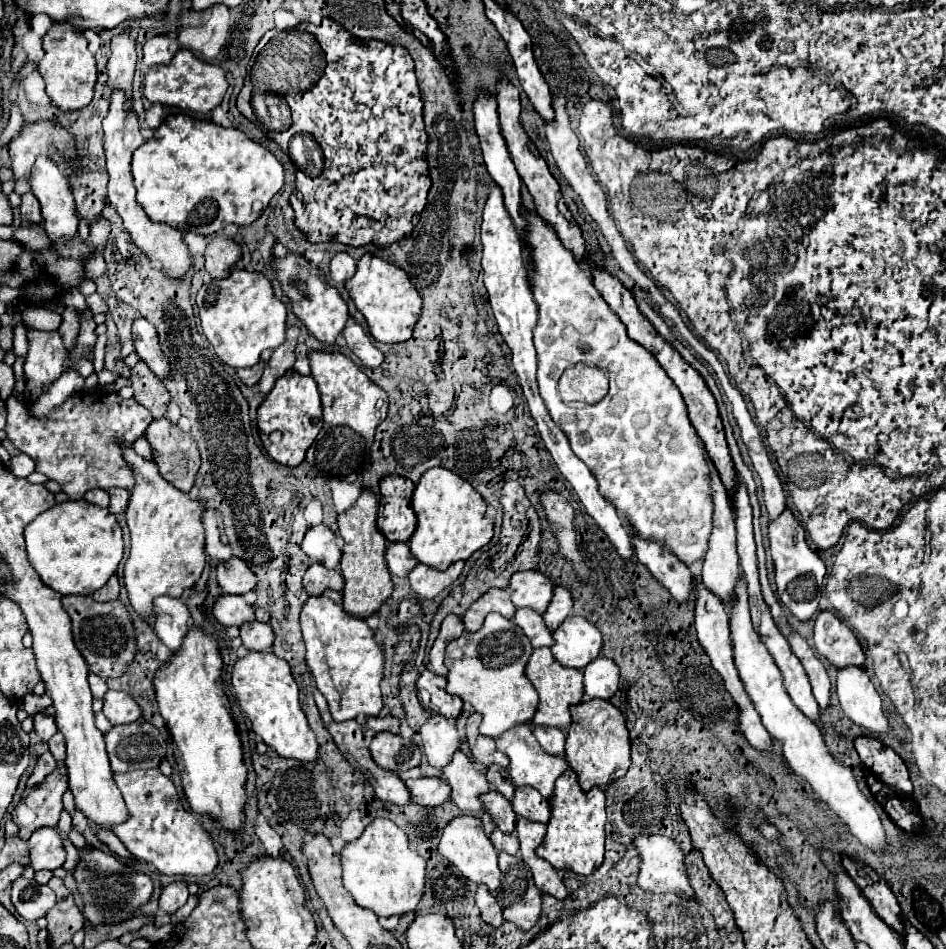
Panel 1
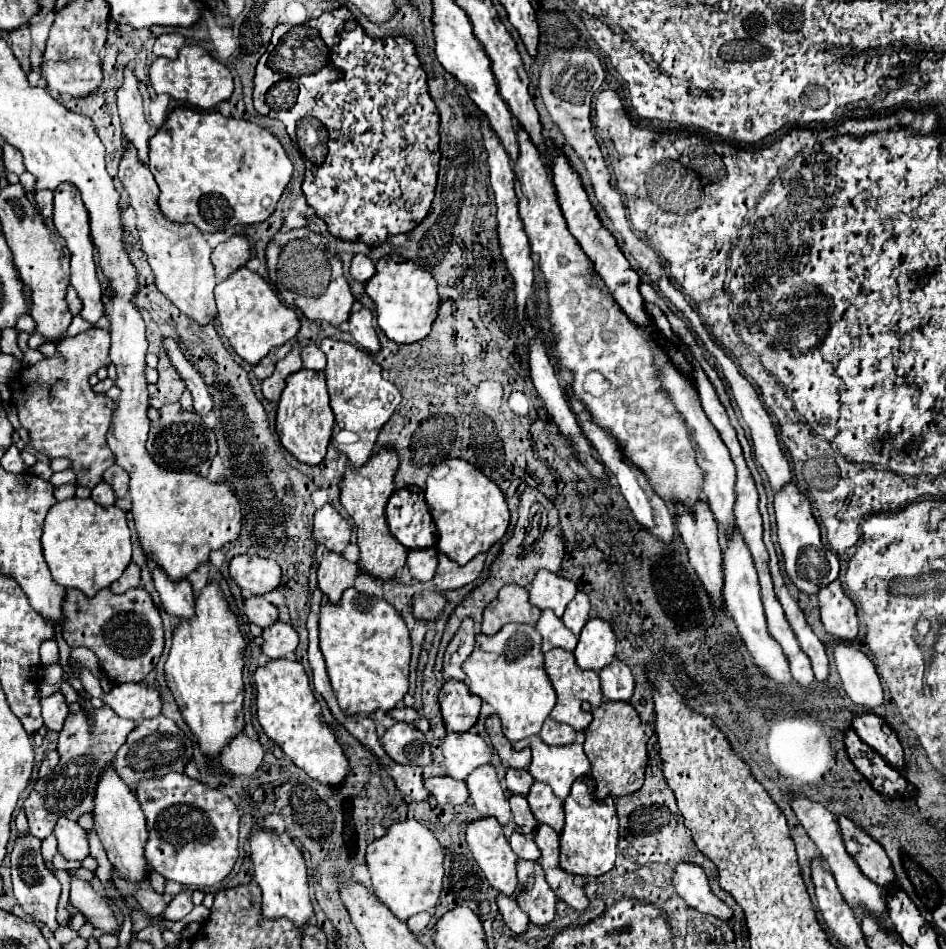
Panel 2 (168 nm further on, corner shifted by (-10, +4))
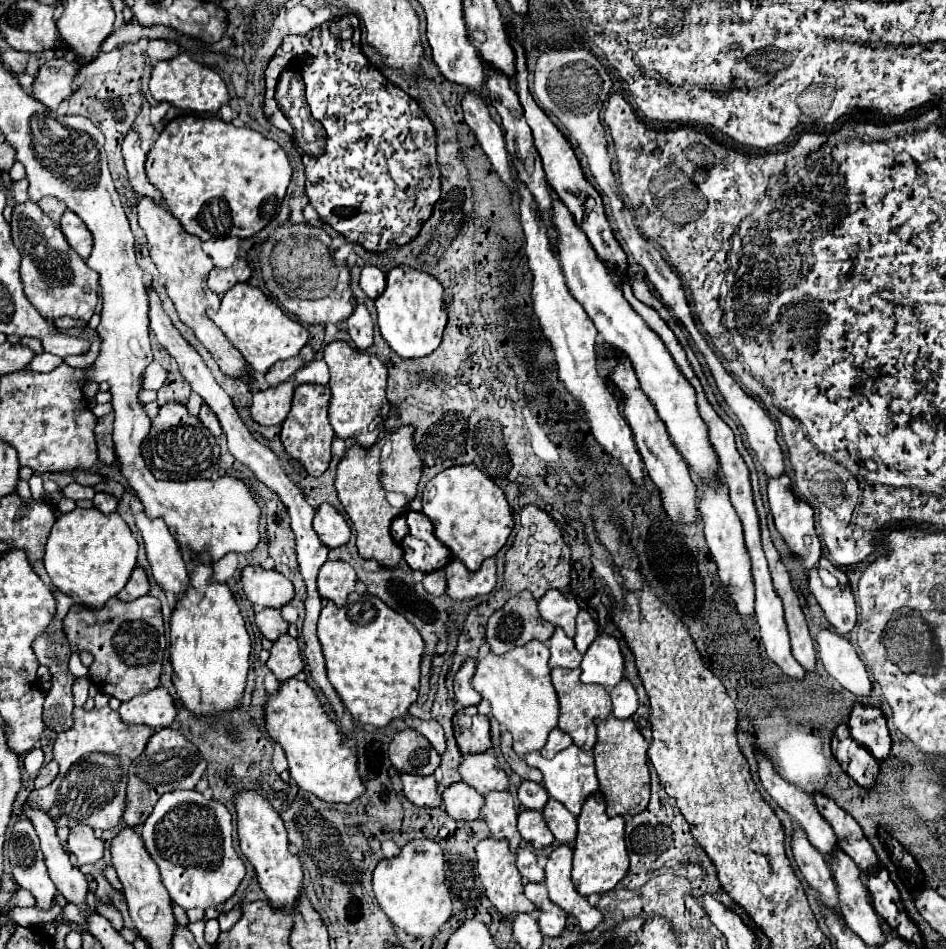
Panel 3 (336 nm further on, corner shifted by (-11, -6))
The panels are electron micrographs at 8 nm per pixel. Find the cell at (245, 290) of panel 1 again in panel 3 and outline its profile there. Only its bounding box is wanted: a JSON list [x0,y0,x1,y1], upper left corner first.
[213,283,309,373]

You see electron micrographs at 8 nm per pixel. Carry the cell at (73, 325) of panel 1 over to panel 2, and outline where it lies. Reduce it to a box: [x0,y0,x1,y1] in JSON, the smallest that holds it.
[8,329,116,489]

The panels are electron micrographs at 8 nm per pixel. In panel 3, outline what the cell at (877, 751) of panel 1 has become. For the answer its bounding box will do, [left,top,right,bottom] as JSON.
[849,705,891,761]

